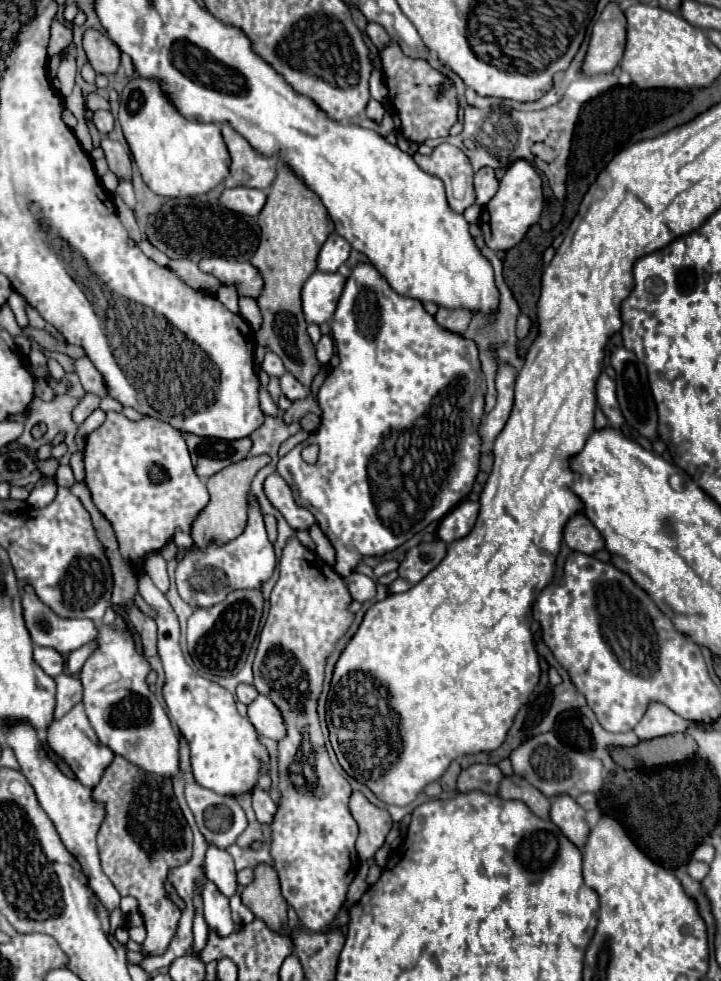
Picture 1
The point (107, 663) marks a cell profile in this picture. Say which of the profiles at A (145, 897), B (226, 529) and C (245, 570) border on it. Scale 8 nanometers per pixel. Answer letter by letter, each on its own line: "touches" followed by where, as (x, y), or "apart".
A: touches (142, 768)
B: apart
C: apart

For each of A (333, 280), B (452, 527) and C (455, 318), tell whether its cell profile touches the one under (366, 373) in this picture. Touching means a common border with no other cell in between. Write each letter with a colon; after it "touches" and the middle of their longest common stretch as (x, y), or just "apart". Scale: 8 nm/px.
A: touches (338, 298)
B: touches (452, 509)
C: touches (444, 328)

